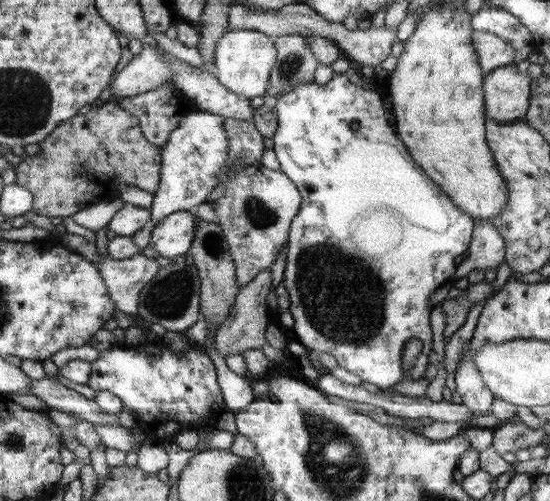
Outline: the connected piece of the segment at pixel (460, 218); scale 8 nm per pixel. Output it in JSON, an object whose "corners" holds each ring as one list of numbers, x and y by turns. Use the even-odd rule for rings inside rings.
{"corners":[[345,74,333,75,327,84,317,84,315,81,307,84,294,86,290,92,276,96,273,110,277,114,277,131,271,138,275,146,273,151,281,165,281,172,297,186,302,194,302,206,299,208,298,216,294,217,290,226,289,242,287,242,287,261,285,264,284,278,282,283,289,293,289,312,294,318,292,331,296,334,297,341,302,343,307,350,315,350,319,354,327,352,331,354,337,364,353,374,357,374,363,382,371,383,381,391,391,391,396,384,405,378,401,361,403,348,411,338,421,340,421,353,415,360,411,371,411,378,415,381,422,381,427,370,427,356,431,352,431,326,429,326,430,296,447,282,455,272,455,258,467,250,471,243,471,232,474,232,475,222,473,217,464,211,449,195,446,195,429,176,423,171,419,162,411,158,411,154,405,144,399,140,397,132,391,128,391,124,385,118,385,106,381,102,381,96,373,90,363,90,353,86],[351,122,359,122,359,130,351,128]]}

